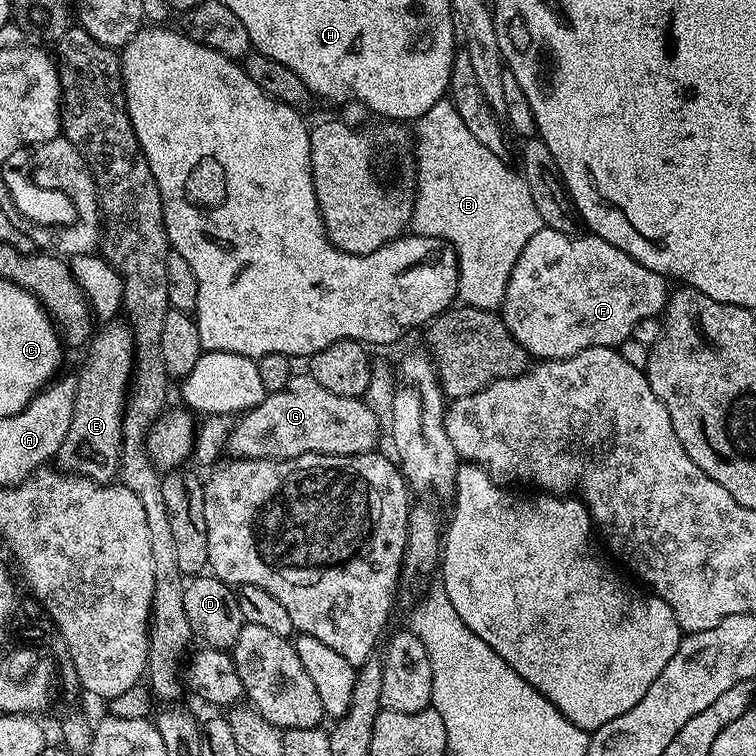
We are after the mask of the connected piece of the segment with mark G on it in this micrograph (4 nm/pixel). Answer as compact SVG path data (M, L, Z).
M304 374L290 377L288 388L269 391L258 406L243 413L232 427L226 448L241 460L289 460L307 452L353 456L377 447L380 424L381 417L363 399L334 394Z

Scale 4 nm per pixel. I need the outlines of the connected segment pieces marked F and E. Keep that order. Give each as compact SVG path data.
M542 226L526 242L510 274L502 315L529 357L565 360L587 348L616 348L631 337L642 318L659 317L669 295L665 277L646 270L618 246L591 234L567 236Z
M120 318L101 323L88 341L84 354L84 365L75 377L77 394L74 396L73 418L58 453L59 467L69 474L106 484L117 479L120 467L124 405L136 366L132 329Z

